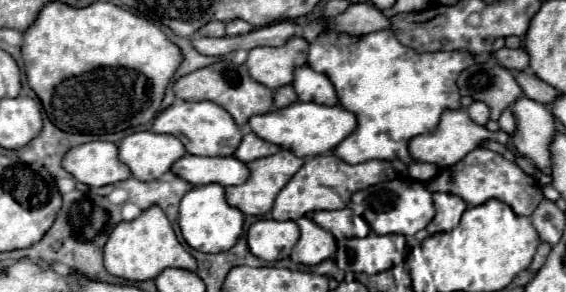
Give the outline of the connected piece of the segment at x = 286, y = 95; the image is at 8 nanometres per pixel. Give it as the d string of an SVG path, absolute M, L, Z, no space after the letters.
M285 85L285 87L279 87L277 91L275 91L275 105L281 109L281 107L287 107L287 105L291 105L291 103L295 103L297 101L297 95L295 95L295 89L293 89L293 85Z

